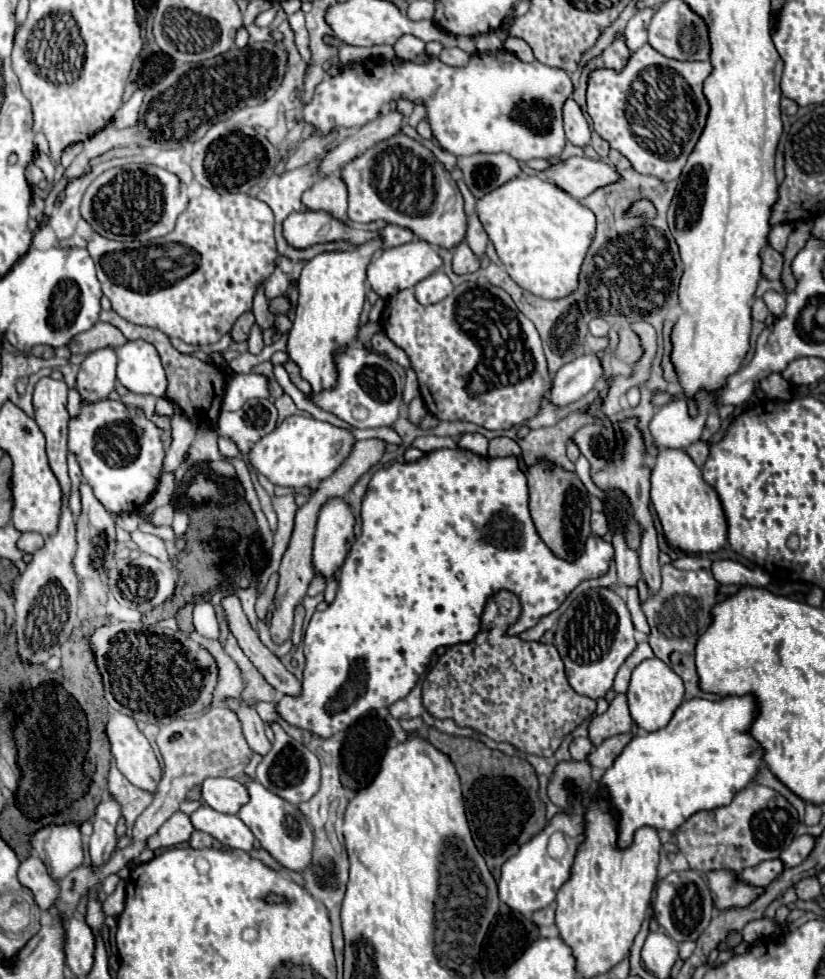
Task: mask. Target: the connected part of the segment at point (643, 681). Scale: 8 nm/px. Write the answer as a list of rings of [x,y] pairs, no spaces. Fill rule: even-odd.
[[[652,657],[652,659],[644,659],[632,671],[630,689],[628,689],[626,695],[628,695],[628,705],[630,705],[632,719],[646,731],[658,731],[664,725],[668,725],[668,721],[672,719],[672,713],[682,703],[684,681],[680,679],[680,675],[672,673],[672,669],[668,669],[668,665],[664,665],[664,661]]]

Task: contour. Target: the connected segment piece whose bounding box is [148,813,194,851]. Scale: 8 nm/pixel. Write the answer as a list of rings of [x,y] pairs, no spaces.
[[[176,813],[174,817],[170,817],[160,829],[156,835],[152,835],[148,839],[148,849],[152,851],[158,851],[162,847],[172,847],[172,845],[178,845],[178,843],[184,843],[188,841],[188,837],[192,835],[194,827],[188,819],[188,815],[184,813]]]

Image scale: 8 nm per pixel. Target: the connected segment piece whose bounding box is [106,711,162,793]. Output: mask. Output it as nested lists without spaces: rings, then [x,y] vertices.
[[[110,711],[108,723],[106,723],[106,735],[108,735],[108,741],[110,741],[112,757],[116,759],[116,767],[120,769],[120,773],[122,773],[130,783],[134,783],[136,787],[154,793],[156,787],[158,787],[158,781],[162,779],[162,769],[160,769],[160,765],[158,765],[158,761],[156,761],[156,755],[154,755],[148,739],[146,739],[144,733],[138,729],[136,721],[134,721],[130,715]]]

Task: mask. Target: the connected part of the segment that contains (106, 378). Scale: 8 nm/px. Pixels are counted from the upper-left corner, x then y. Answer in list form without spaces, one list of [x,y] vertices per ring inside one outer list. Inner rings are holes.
[[[104,347],[88,353],[80,363],[76,377],[76,387],[86,401],[100,401],[110,395],[114,389],[112,379],[116,381],[116,349]]]

